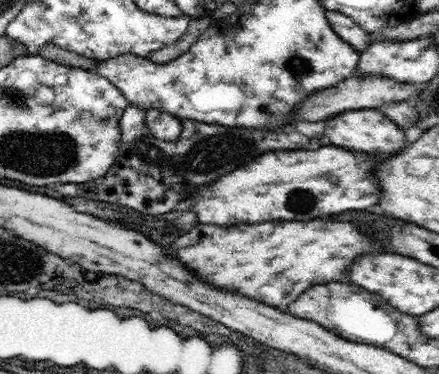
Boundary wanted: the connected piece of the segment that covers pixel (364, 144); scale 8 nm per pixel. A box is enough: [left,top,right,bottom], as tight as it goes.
[324,110,406,154]

